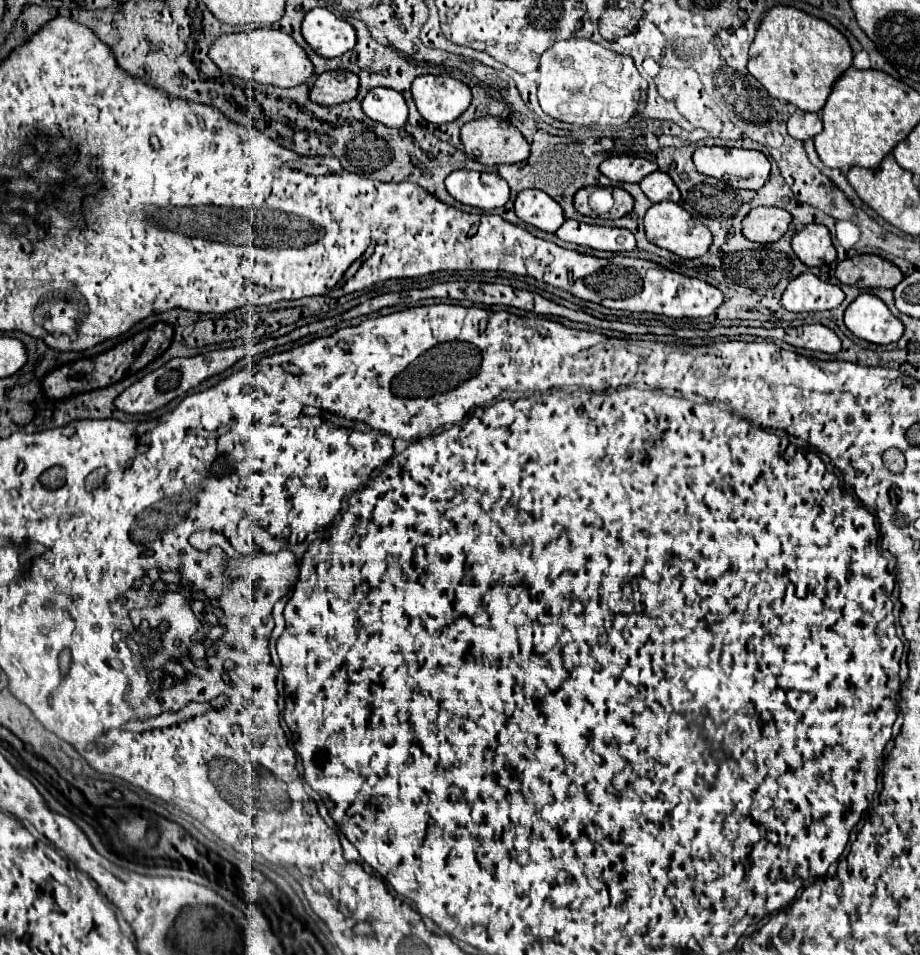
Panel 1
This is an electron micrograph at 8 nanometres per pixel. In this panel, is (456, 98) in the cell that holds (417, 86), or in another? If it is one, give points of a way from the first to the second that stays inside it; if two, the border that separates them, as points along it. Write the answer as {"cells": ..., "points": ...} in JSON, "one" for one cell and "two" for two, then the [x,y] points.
{"cells":"one","points":[[437,93]]}

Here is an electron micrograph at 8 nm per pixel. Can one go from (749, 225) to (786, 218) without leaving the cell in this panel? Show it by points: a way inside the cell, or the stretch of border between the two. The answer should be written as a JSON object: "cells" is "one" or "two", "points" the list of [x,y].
{"cells":"one","points":[[767,223]]}

